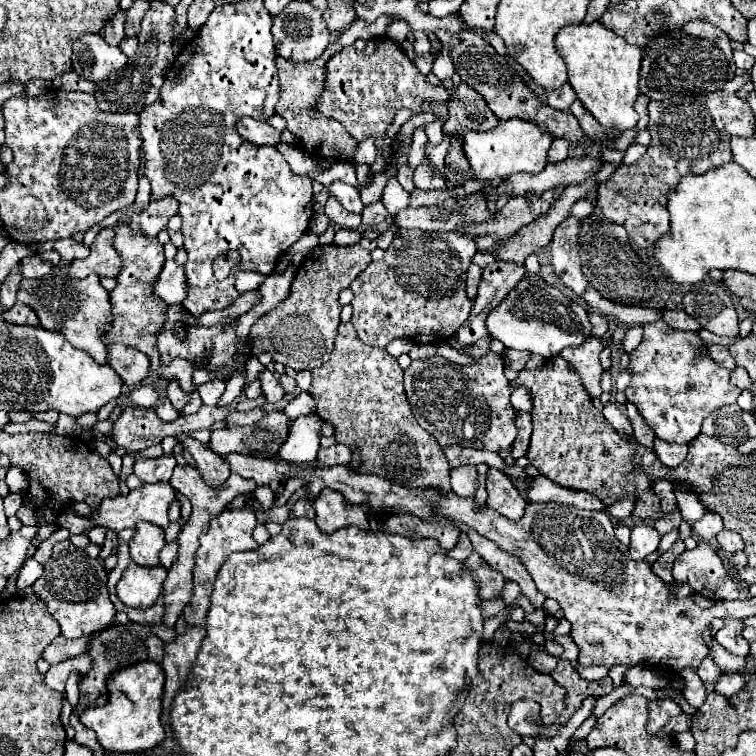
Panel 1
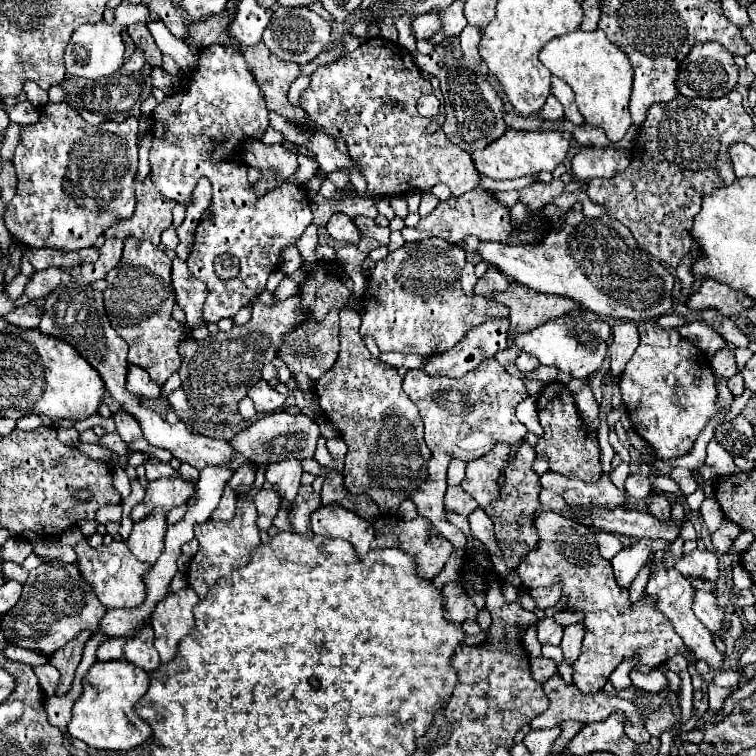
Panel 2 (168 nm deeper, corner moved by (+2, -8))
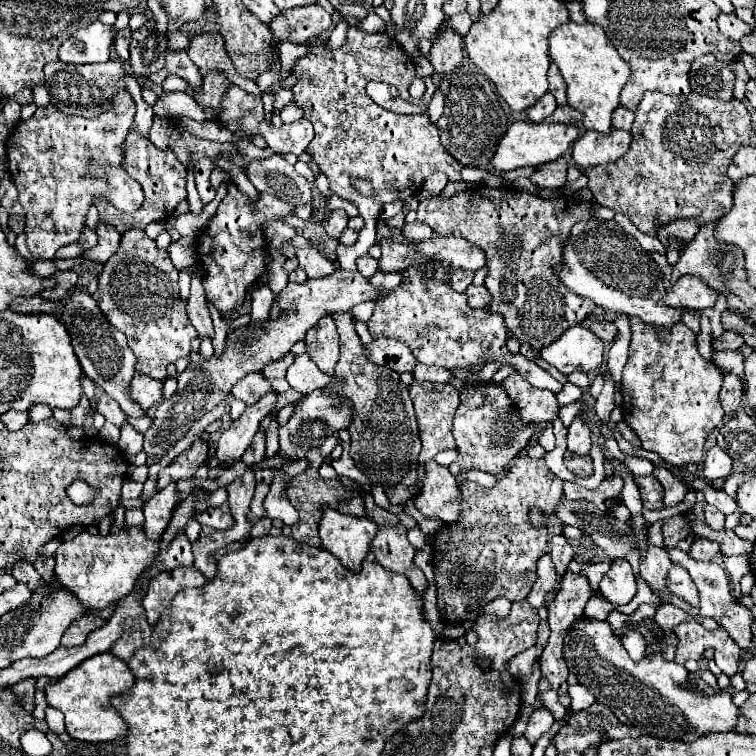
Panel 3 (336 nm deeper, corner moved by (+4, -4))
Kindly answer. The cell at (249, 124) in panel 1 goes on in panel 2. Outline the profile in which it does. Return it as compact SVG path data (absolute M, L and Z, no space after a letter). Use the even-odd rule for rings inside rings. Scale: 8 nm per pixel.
M260 140L246 144L246 164L260 170L260 182L254 184L254 192L260 196L290 182L290 176L298 172L296 154L288 152L282 144L266 146Z

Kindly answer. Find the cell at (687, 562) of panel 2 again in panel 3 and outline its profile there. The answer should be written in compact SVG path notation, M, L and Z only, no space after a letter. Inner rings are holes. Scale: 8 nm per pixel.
M694 538L688 554L696 562L710 562L718 552L720 552L720 546L716 546L716 542L708 542L706 538Z

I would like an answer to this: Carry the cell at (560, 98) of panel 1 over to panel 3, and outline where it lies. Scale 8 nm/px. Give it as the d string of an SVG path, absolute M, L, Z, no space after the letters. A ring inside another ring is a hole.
M546 92L532 108L528 108L528 116L530 116L530 122L542 122L546 116L550 116L554 110L558 108L556 100L552 98L550 92Z

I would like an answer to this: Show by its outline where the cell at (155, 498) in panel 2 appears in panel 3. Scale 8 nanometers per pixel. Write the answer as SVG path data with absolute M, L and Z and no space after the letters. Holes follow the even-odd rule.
M196 438L190 450L180 454L170 466L166 466L158 474L156 490L164 490L170 482L192 478L196 474L196 470L206 462L206 458L208 458L208 444L204 444L200 438Z

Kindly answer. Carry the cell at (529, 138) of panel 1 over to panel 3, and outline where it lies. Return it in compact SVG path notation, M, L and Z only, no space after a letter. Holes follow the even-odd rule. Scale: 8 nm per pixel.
M518 120L508 128L504 138L498 142L498 148L490 160L490 166L502 172L502 170L516 170L520 166L548 164L552 160L558 160L576 138L578 138L578 128L570 124L546 124L546 122L532 124L532 122Z

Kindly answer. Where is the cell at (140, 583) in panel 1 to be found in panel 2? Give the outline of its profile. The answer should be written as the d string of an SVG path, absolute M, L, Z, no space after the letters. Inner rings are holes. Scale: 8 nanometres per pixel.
M80 540L74 546L78 560L76 566L80 568L82 578L86 578L86 582L90 582L90 586L94 586L94 594L98 596L98 600L108 606L108 608L134 608L140 606L144 602L146 590L144 590L144 582L142 582L142 574L150 568L148 562L138 562L138 558L134 558L134 554L128 550L124 540L114 540L112 544L102 544L98 548L92 548L88 544L88 540Z

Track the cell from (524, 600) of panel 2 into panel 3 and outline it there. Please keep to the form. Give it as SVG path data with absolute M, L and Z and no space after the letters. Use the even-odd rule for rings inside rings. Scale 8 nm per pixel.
M500 597L496 598L488 606L484 606L482 614L498 614L498 616L506 616L508 610L510 610L512 602L510 600Z

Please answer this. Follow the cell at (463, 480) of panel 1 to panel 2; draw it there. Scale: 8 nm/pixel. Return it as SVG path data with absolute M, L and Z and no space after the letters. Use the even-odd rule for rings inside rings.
M450 486L444 494L444 510L446 512L454 512L460 516L468 516L478 508L478 502L474 498L470 498L470 494L466 494L460 486Z

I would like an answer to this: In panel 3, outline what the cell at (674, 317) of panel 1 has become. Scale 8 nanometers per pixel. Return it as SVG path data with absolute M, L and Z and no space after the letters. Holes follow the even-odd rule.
M724 332L720 338L712 340L714 350L738 350L742 346L742 338L736 332Z

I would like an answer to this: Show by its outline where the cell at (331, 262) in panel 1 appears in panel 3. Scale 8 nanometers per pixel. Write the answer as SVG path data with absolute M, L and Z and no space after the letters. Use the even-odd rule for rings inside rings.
M328 316L328 320L320 320L312 330L308 330L306 338L306 354L310 360L328 376L332 376L334 366L340 358L340 342L334 320Z

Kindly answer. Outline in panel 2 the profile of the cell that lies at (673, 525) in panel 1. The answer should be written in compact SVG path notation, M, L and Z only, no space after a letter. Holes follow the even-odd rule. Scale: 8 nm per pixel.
M648 494L644 500L648 504L648 512L650 514L654 514L660 520L670 518L670 500L666 496L662 496L662 494Z

